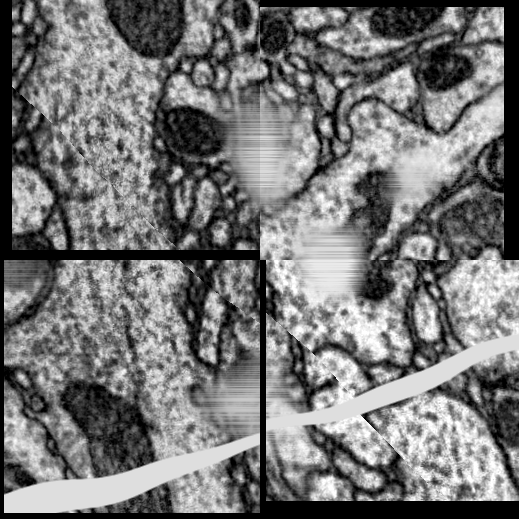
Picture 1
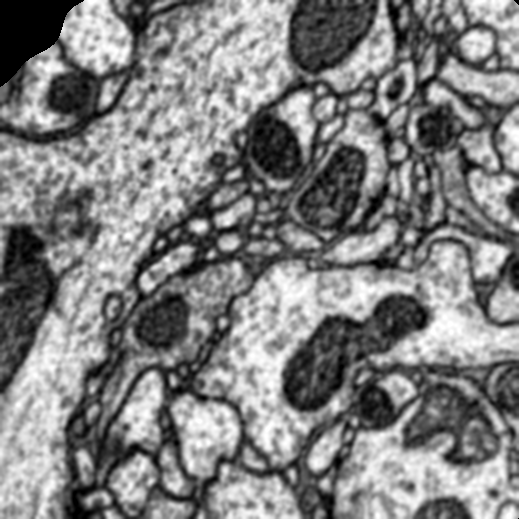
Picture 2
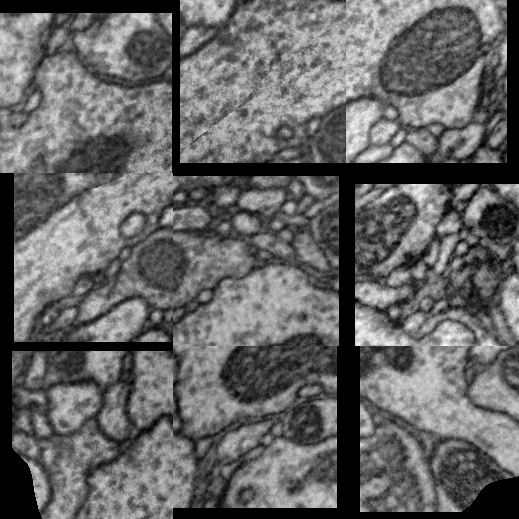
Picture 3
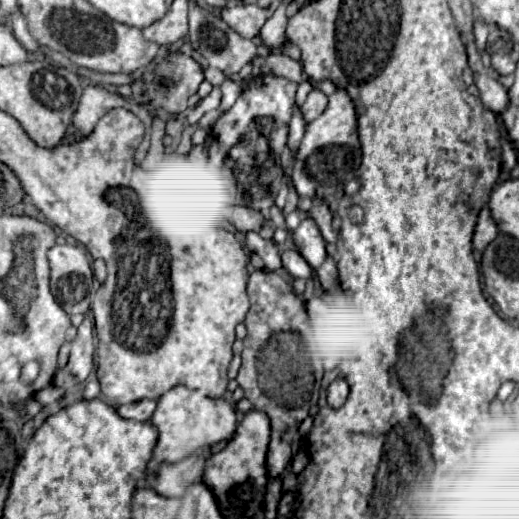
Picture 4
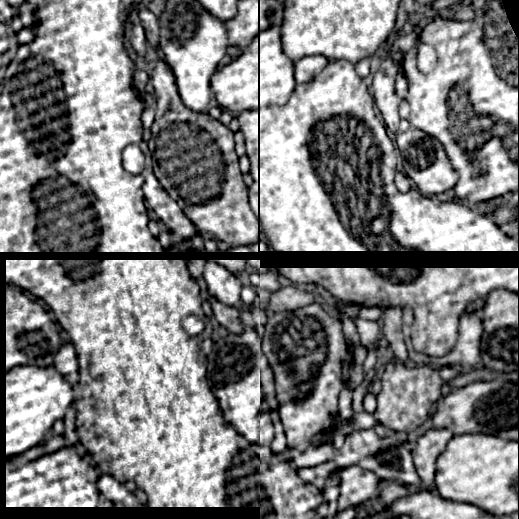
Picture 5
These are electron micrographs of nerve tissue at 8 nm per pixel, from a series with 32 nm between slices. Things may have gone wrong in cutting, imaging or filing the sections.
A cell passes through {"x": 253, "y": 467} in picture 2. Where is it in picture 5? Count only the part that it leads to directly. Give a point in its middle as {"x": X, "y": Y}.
{"x": 306, "y": 68}

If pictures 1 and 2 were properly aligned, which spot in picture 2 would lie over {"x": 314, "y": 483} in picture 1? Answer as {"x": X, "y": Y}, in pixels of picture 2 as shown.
{"x": 131, "y": 452}

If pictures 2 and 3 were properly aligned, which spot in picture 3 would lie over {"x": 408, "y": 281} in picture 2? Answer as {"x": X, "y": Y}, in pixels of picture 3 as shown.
{"x": 406, "y": 345}

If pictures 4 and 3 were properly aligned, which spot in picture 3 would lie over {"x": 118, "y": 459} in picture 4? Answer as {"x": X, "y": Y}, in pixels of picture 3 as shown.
{"x": 152, "y": 460}

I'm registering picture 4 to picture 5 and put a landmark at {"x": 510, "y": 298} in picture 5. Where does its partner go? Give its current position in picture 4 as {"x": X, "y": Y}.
{"x": 36, "y": 135}

